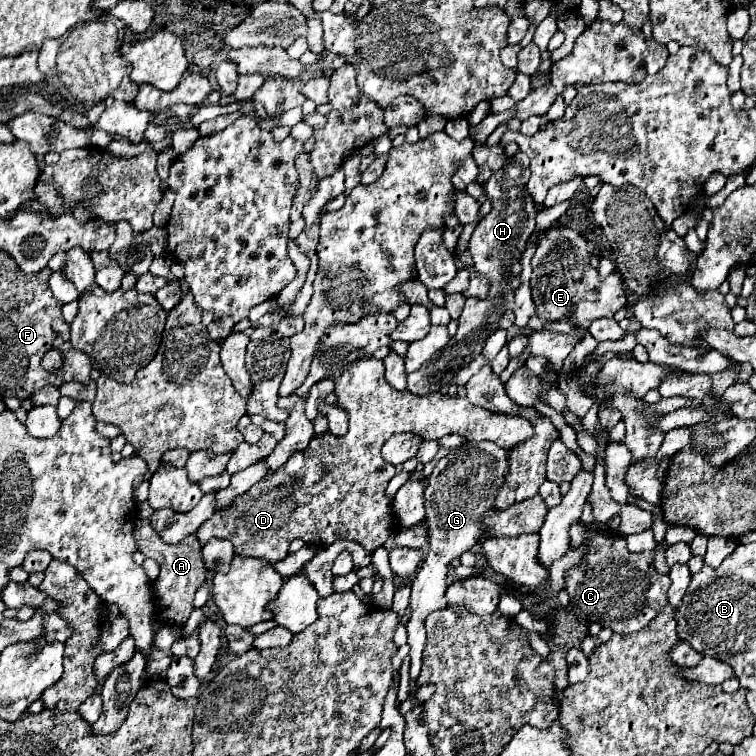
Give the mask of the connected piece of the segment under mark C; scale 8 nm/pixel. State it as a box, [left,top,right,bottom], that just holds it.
[566,522,670,634]

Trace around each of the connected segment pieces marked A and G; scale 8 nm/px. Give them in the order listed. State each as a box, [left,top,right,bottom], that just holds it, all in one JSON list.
[[134,520,206,624],[406,442,508,694]]

